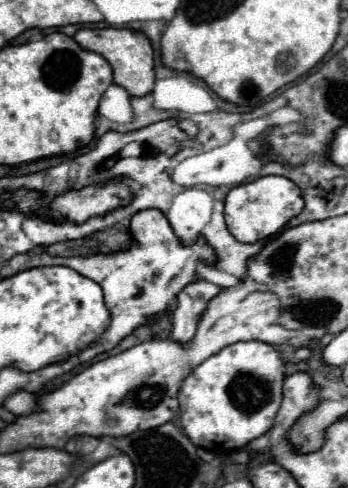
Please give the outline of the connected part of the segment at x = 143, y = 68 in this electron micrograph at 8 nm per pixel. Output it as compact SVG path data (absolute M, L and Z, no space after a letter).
M78 29L74 41L88 51L100 53L114 71L114 83L124 87L132 97L148 95L154 87L154 57L152 47L144 41L144 37L132 29Z

